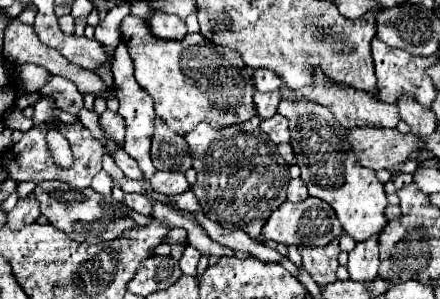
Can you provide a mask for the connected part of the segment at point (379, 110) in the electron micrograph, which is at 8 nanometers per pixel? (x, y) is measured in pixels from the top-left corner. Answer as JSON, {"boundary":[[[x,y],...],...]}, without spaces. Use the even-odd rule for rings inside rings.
{"boundary":[[[319,73],[319,77],[315,77],[315,79],[317,81],[315,81],[313,89],[299,89],[297,95],[327,107],[343,127],[347,127],[347,129],[351,129],[351,127],[395,127],[399,123],[399,113],[397,113],[395,105],[387,105],[383,101],[377,101],[363,91],[355,91],[355,89],[339,87],[339,85],[333,87],[333,83],[329,79],[325,79],[323,73]]]}

